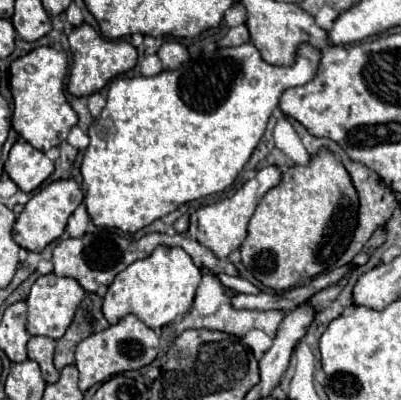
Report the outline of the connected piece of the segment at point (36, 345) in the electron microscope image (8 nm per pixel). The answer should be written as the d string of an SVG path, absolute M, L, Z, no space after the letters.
M33 336L27 342L27 352L29 358L35 360L41 366L45 382L57 382L59 380L59 370L53 366L53 354L55 354L55 340L47 336Z

